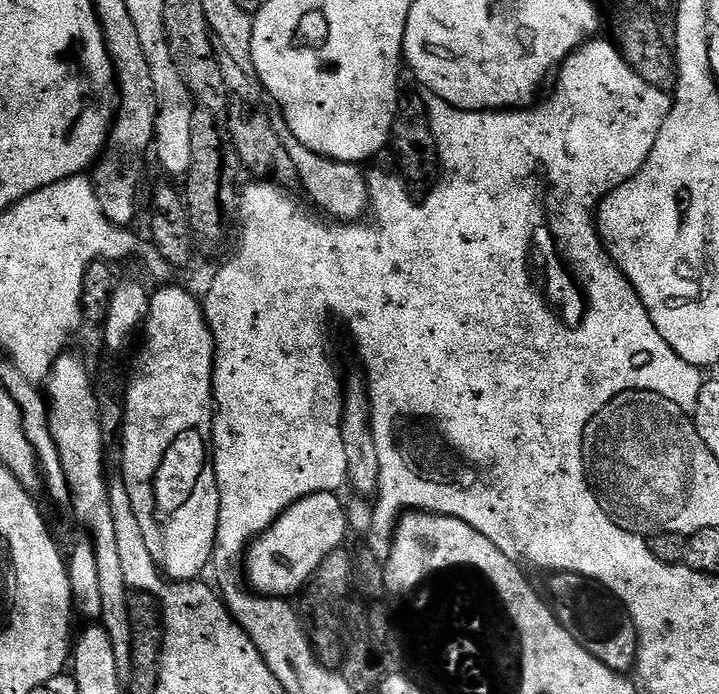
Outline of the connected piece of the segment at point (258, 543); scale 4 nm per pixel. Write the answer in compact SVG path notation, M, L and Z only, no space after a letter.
M335 492L310 494L291 504L258 539L249 544L246 553L247 587L265 598L292 598L295 592L303 593L312 577L320 571L324 559L332 552L341 551L345 547L344 539L349 536L344 500Z

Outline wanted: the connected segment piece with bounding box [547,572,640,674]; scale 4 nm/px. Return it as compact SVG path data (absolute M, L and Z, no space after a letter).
M557 572L551 577L547 595L556 599L554 611L563 628L591 656L598 658L610 670L631 673L636 666L636 655L640 643L636 638L636 627L628 617L623 604L606 588L600 587L594 580L587 580L573 572Z

